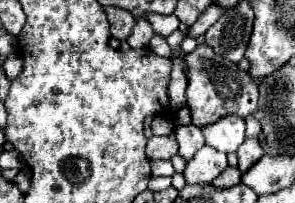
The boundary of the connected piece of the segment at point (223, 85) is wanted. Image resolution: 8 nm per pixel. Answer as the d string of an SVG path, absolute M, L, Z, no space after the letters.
M199 44L193 52L185 54L187 64L187 106L191 110L191 118L195 126L211 124L223 116L235 114L241 118L251 116L257 110L257 82L249 76L249 72L239 70L237 64L217 56L213 48L207 44Z

